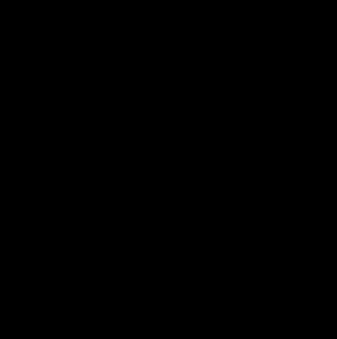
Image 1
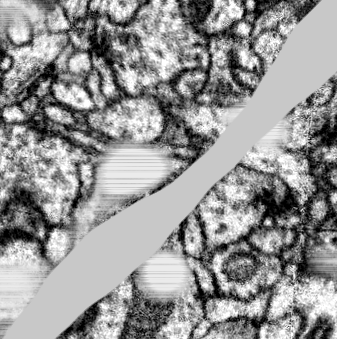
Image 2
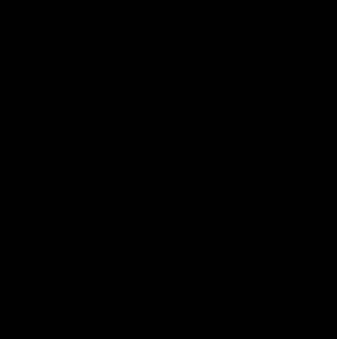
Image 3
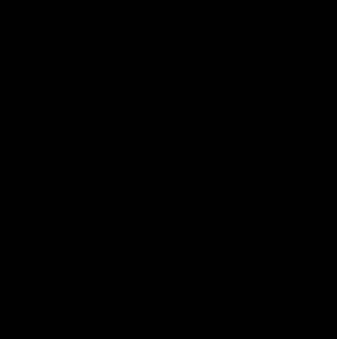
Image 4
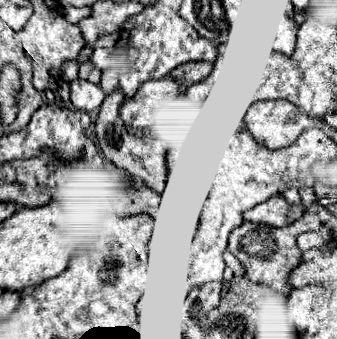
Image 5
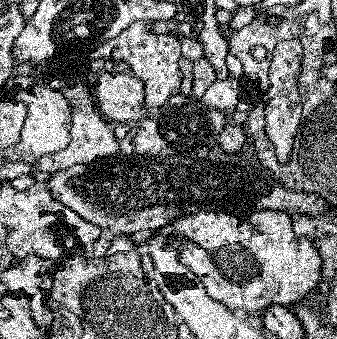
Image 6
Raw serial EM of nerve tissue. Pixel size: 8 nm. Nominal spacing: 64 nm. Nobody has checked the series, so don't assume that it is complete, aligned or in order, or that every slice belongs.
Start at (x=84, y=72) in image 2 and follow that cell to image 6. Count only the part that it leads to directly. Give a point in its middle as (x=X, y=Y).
(x=192, y=49)

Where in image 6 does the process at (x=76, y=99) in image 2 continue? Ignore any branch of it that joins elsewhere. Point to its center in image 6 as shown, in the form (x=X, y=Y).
(x=224, y=95)

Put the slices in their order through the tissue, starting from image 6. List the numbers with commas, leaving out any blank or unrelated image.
6, 5, 2

